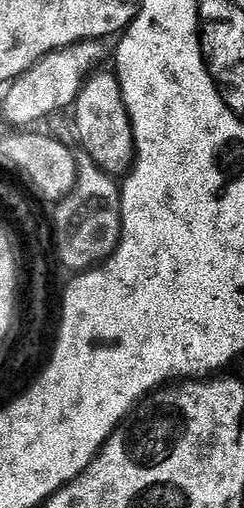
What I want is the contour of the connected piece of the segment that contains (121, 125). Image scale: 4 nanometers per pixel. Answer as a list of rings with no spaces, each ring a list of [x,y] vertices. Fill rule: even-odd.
[[[95,72],[86,78],[85,85],[78,93],[72,106],[74,125],[82,140],[85,156],[88,156],[103,170],[111,175],[122,175],[133,166],[136,160],[134,148],[134,129],[122,98],[122,88],[113,72]]]

